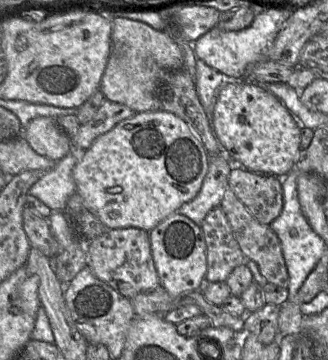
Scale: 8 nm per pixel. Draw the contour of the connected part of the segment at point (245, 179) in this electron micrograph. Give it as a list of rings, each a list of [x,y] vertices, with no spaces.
[[[235,169],[230,172],[228,186],[262,224],[270,225],[283,209],[282,182],[276,176]]]

